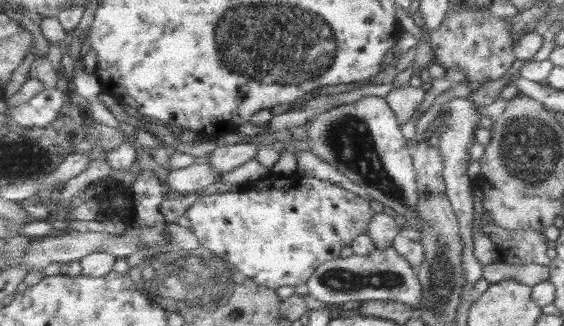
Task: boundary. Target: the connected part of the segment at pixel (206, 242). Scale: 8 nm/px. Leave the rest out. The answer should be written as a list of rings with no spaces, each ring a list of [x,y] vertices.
[[[294,173],[288,176],[268,174],[252,185],[235,191],[200,196],[187,209],[186,216],[202,248],[224,257],[256,283],[277,290],[279,287],[307,284],[316,268],[340,257],[344,247],[351,246],[358,236],[368,233],[375,212],[370,207],[370,200],[354,191],[344,189],[328,179],[300,179],[300,175]]]

